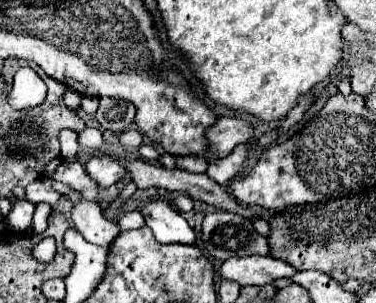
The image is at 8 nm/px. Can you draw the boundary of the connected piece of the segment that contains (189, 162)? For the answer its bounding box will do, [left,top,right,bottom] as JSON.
[177,156,209,173]

